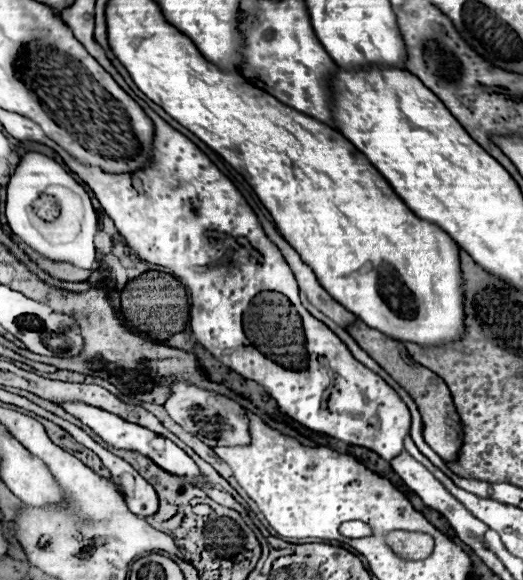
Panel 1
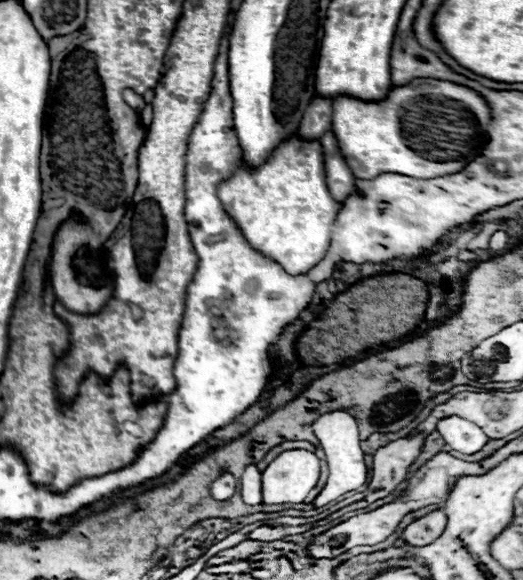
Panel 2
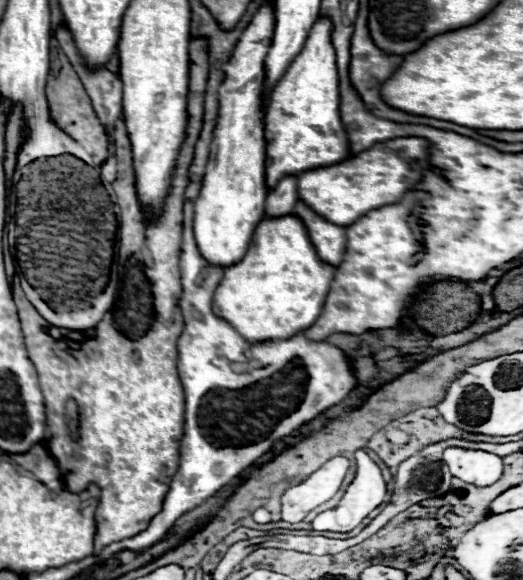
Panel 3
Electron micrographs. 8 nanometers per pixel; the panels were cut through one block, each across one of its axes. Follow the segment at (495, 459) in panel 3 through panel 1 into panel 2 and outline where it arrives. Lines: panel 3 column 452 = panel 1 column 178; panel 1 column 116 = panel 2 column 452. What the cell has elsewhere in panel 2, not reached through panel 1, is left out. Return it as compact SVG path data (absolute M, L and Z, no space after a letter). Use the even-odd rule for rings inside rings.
M450 416L450 418L440 420L436 430L442 434L442 438L446 440L446 444L452 450L458 450L462 454L474 454L474 452L482 450L490 440L482 432L480 426L476 426L474 422L468 422L460 416Z

